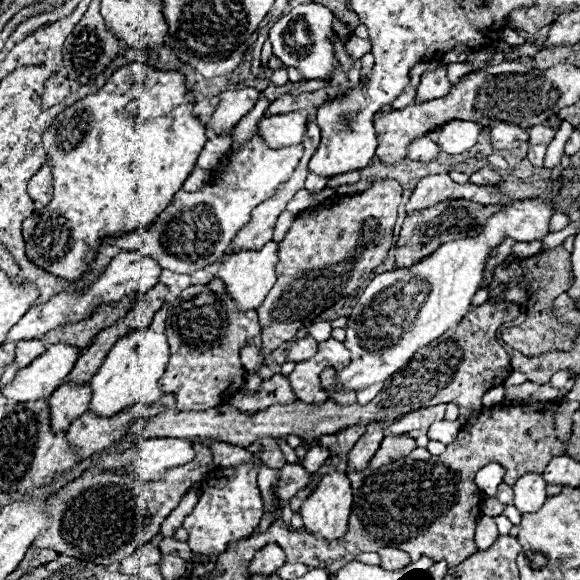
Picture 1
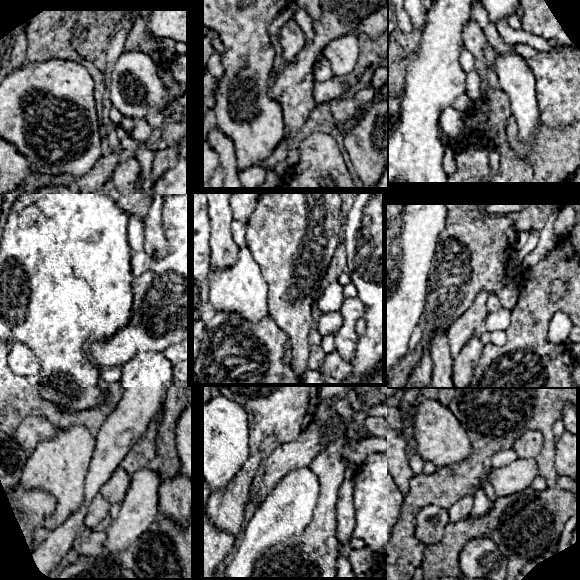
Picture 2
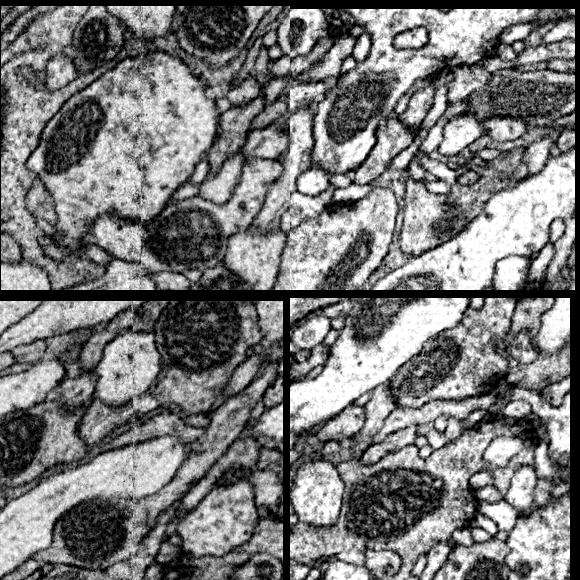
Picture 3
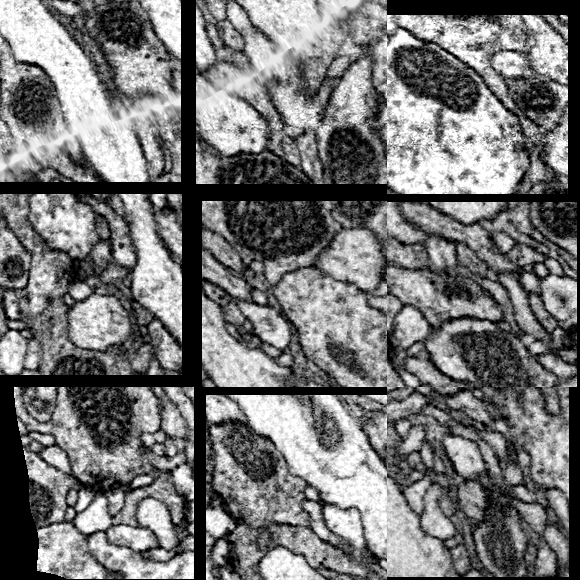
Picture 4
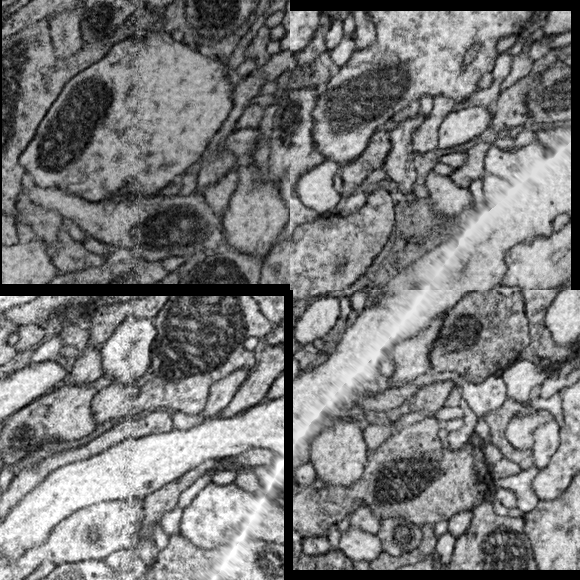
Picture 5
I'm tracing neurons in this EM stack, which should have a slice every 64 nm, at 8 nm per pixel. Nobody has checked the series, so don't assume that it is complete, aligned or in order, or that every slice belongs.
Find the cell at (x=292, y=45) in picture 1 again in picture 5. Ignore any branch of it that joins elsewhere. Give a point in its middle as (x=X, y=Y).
(x=298, y=22)

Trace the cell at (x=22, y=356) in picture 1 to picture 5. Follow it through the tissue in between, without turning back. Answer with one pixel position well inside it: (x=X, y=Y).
(x=29, y=335)

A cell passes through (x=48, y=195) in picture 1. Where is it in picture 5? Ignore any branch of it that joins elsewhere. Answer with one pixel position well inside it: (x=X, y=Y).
(x=46, y=223)

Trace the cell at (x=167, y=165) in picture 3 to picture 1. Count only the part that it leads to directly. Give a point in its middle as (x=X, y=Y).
(x=119, y=157)

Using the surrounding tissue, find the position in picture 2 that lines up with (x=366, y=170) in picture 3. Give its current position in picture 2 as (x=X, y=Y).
(x=289, y=131)

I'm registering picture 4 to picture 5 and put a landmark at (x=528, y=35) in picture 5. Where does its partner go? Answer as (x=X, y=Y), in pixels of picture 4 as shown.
(x=564, y=522)

